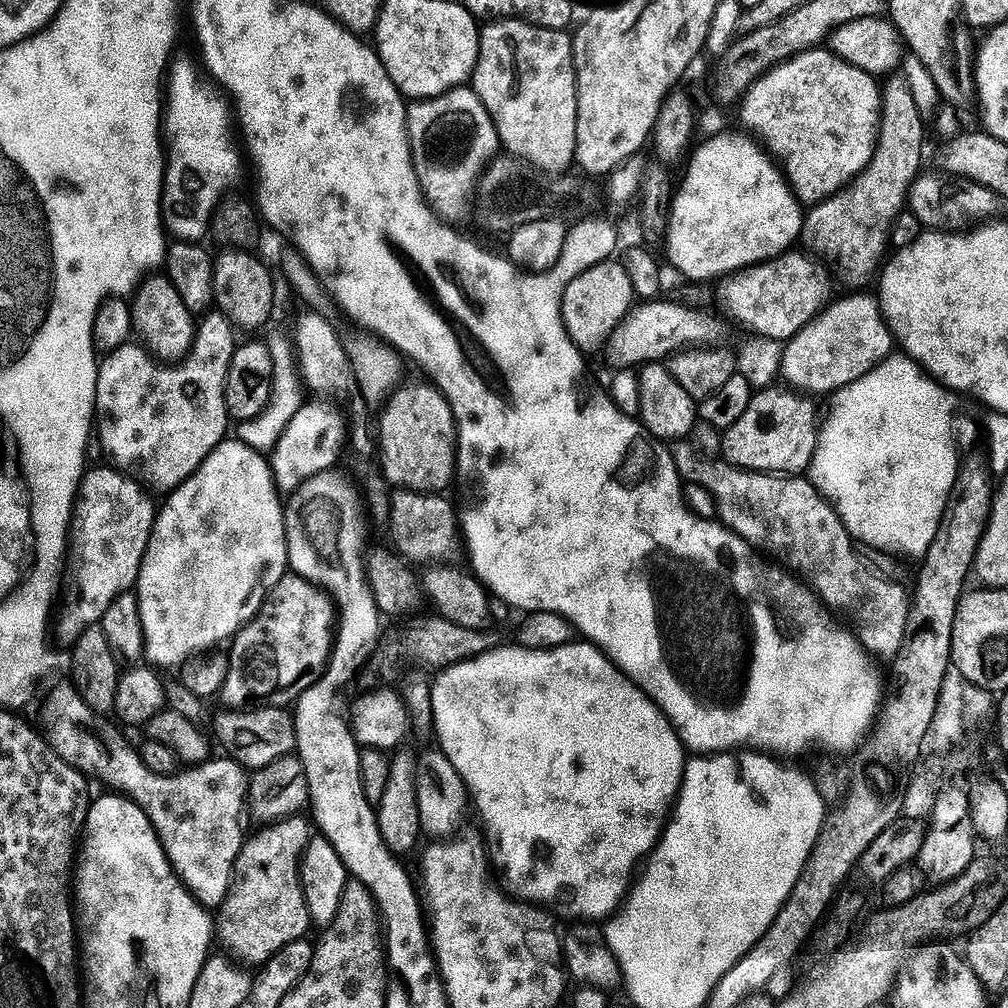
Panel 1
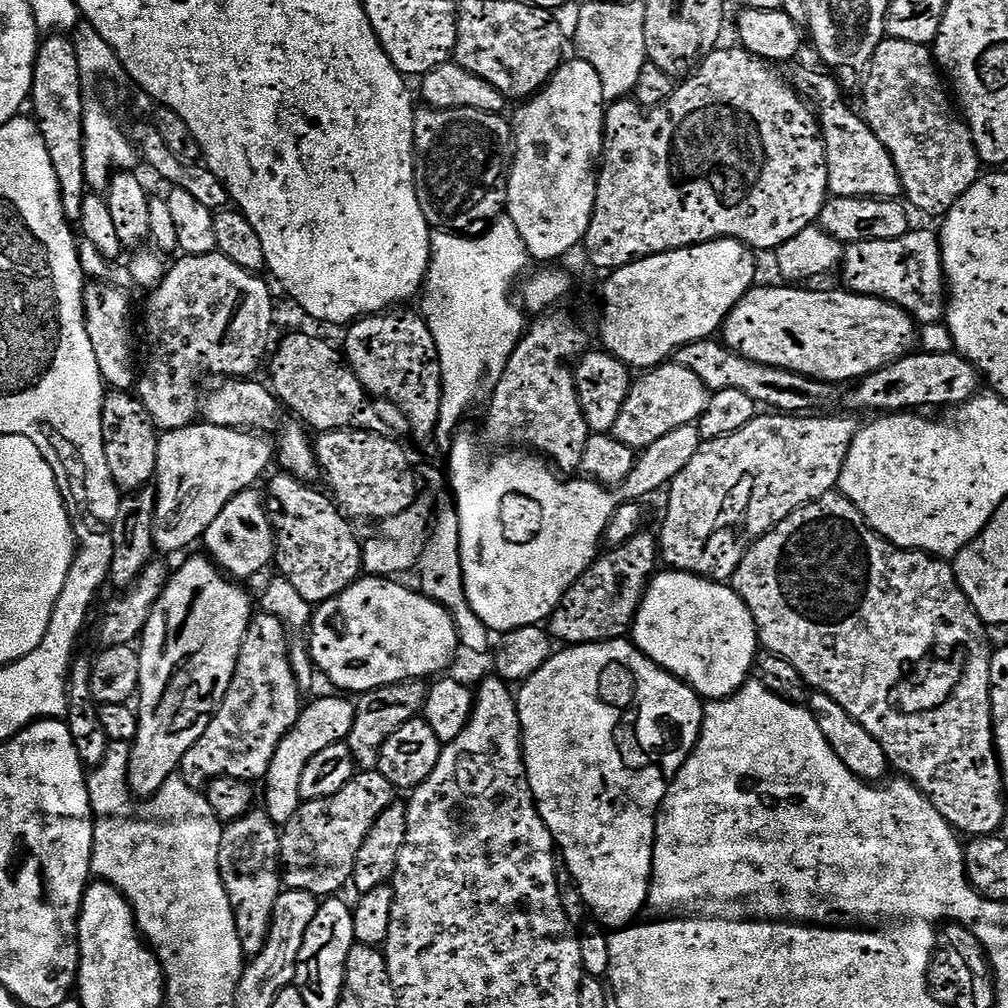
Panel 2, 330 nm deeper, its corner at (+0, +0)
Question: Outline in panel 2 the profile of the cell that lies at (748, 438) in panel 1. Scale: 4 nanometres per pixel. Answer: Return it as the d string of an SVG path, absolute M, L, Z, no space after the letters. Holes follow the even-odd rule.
M923 350L915 354L903 356L902 359L870 373L855 385L856 388L848 396L848 404L852 408L873 408L876 414L904 414L909 410L924 410L920 408L940 408L943 404L947 406L959 406L966 403L977 395L982 388L982 377L976 371L976 367L968 361L967 356L950 353L928 353Z

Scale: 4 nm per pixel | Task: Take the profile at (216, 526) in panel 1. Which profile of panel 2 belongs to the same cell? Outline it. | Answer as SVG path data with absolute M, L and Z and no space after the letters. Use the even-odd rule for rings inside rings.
M199 555L194 557L193 560L186 561L177 572L175 569L169 575L168 585L162 590L162 594L158 598L158 602L146 622L142 639L138 644L140 654L140 691L138 693L138 701L140 700L140 704L138 703L138 715L140 721L138 722L138 734L136 735L136 739L132 741L128 753L128 784L132 788L133 797L136 798L151 798L155 796L156 791L166 782L166 778L177 775L186 750L190 750L190 746L194 746L194 742L198 742L198 738L202 738L202 734L206 734L206 726L210 726L210 722L212 721L211 716L219 710L221 702L226 698L226 690L230 690L232 679L234 678L234 670L238 662L240 647L246 638L248 625L251 624L254 615L252 600L240 589L243 587L237 581L221 572L207 555Z

